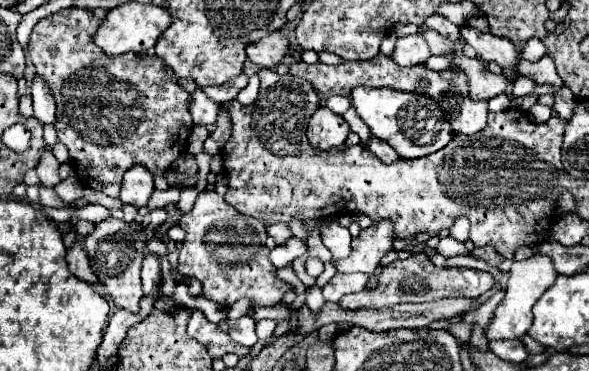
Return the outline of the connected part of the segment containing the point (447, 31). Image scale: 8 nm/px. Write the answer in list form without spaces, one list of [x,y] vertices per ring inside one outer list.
[[[430,16],[428,22],[424,22],[422,26],[424,30],[436,30],[438,34],[442,34],[444,38],[456,42],[460,38],[460,32],[458,32],[458,26],[452,24],[450,20],[446,20],[444,16]]]

